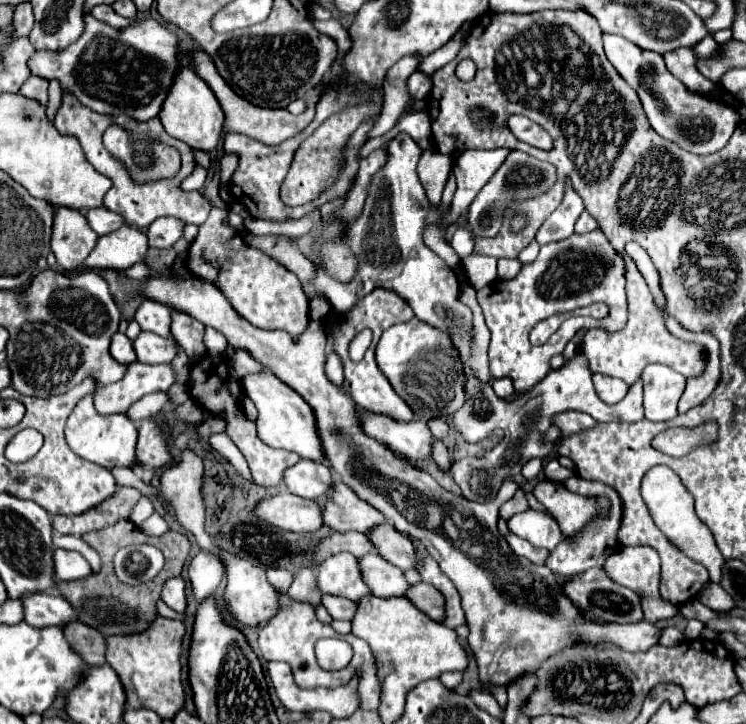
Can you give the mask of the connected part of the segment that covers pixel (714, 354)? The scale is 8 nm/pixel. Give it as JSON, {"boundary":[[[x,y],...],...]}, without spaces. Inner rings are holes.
{"boundary":[[[707,347],[709,365],[701,377],[691,377],[686,381],[685,391],[679,400],[679,413],[686,413],[689,409],[701,405],[721,381],[721,351],[719,347]]]}

